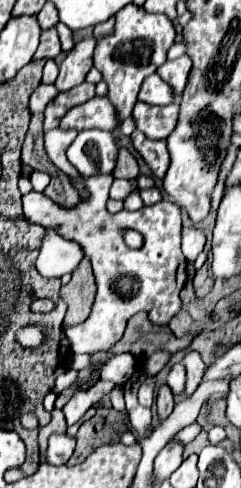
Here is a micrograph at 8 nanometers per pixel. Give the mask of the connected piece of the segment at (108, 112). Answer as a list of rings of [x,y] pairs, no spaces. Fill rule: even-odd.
[[[94,97],[82,105],[72,107],[66,117],[62,119],[62,129],[102,129],[102,131],[114,131],[118,129],[120,119],[116,119],[116,107],[108,97]]]

